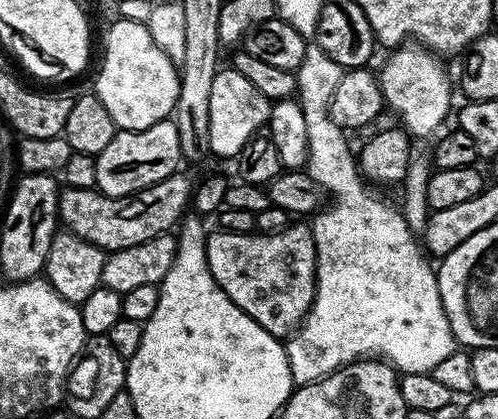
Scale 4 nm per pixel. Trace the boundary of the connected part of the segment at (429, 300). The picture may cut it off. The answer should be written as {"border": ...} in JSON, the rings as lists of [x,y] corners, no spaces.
{"border":[[[316,45],[307,46],[304,53],[304,61],[298,66],[296,72],[298,77],[297,98],[302,104],[302,112],[304,113],[304,121],[308,121],[308,157],[306,158],[305,172],[312,177],[312,181],[316,181],[322,186],[323,192],[327,196],[334,198],[334,204],[323,206],[321,210],[313,216],[312,234],[314,237],[314,248],[316,249],[316,285],[314,286],[314,300],[310,306],[310,312],[306,315],[306,320],[302,322],[302,326],[285,340],[284,346],[286,356],[288,357],[288,365],[290,372],[294,378],[295,384],[305,385],[307,383],[316,383],[325,375],[331,375],[333,371],[338,371],[342,367],[347,367],[349,363],[355,363],[363,357],[377,357],[390,364],[391,367],[399,372],[405,373],[430,373],[436,365],[440,365],[440,361],[444,361],[444,357],[448,357],[448,353],[456,350],[456,340],[448,317],[444,313],[444,305],[440,297],[440,289],[438,288],[438,276],[435,268],[430,267],[431,260],[424,254],[423,248],[412,234],[410,226],[406,223],[406,216],[401,210],[398,211],[394,207],[389,207],[382,199],[377,199],[374,195],[366,192],[367,184],[364,182],[364,176],[360,170],[359,160],[350,152],[350,143],[346,140],[347,132],[330,120],[329,107],[336,93],[337,86],[343,76],[344,69],[340,65],[336,65],[336,61],[332,61],[332,57],[328,57],[328,53],[324,53],[324,49],[320,49]]]}

